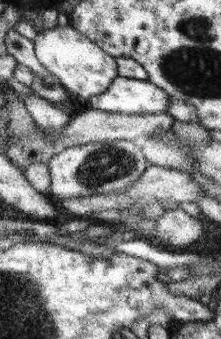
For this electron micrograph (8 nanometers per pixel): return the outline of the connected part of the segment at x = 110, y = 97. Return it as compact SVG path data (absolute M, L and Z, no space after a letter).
M116 77L100 95L88 99L88 107L123 115L167 113L171 97L148 80Z

